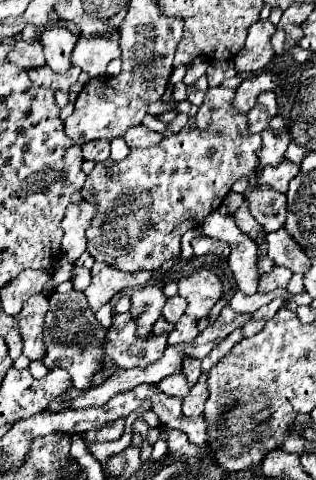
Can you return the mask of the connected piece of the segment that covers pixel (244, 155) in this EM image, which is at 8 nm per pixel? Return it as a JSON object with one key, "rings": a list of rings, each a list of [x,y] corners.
{"rings":[[[209,87],[199,111],[189,117],[179,133],[167,133],[157,145],[131,149],[123,161],[101,161],[87,175],[81,197],[95,203],[97,213],[87,227],[87,253],[95,261],[109,263],[123,271],[157,271],[165,261],[179,257],[179,239],[185,231],[199,227],[203,219],[221,207],[231,185],[241,177],[251,177],[257,171],[261,135],[247,131],[247,115],[233,107],[235,89]]]}

